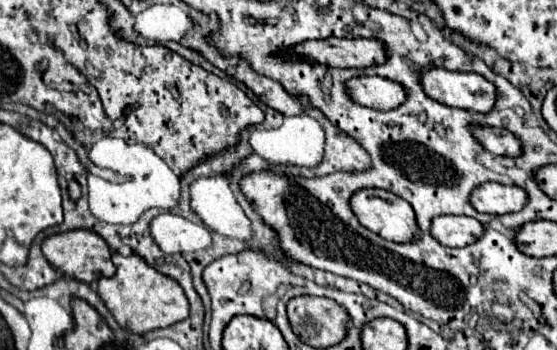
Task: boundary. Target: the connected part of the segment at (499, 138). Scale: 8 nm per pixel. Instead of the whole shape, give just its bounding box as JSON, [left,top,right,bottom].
[473,128,523,158]

